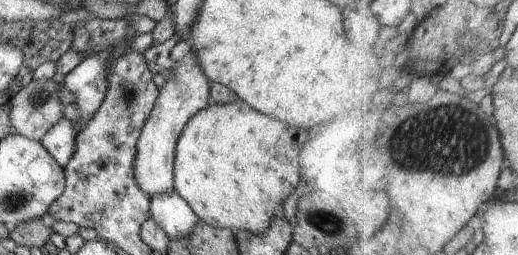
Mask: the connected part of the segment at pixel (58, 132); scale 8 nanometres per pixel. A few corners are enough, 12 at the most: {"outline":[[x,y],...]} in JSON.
{"outline":[[60,118],[39,140],[64,168],[76,150],[78,130]]}

